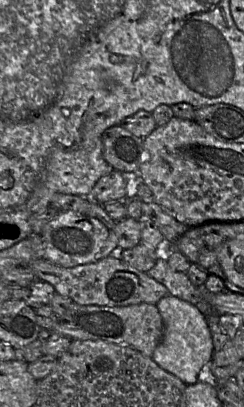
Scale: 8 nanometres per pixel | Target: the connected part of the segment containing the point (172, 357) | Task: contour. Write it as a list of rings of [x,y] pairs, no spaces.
[[[170,294],[161,298],[155,305],[162,317],[164,330],[161,341],[151,356],[152,360],[186,385],[204,379],[203,374],[214,353],[206,317],[194,305]]]

